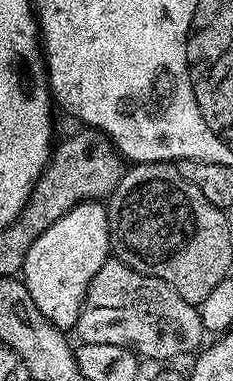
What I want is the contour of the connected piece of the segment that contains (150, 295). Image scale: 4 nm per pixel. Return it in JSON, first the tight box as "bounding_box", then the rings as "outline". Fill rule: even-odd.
{"bounding_box":[74,257,205,360],"outline":[[[108,257],[97,277],[93,277],[87,302],[74,325],[74,334],[79,334],[78,338],[84,343],[127,347],[144,360],[190,356],[205,338],[198,306],[185,301],[165,280],[115,258]]]}

